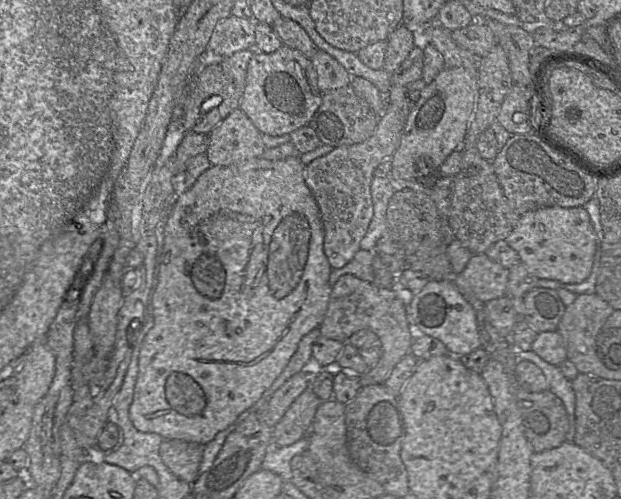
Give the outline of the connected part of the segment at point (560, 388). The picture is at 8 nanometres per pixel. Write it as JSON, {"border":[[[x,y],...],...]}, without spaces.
{"border":[[[516,351],[517,360],[526,360],[538,366],[546,377],[549,389],[565,405],[569,424],[576,428],[575,423],[575,393],[572,388],[572,383],[562,374],[559,366],[551,365],[542,360],[533,351]]]}

